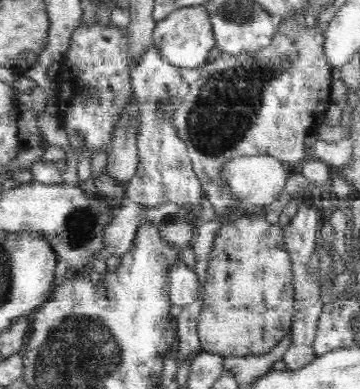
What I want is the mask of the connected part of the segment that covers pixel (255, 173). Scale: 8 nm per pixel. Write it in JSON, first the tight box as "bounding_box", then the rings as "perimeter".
{"bounding_box":[223,155,291,210],"perimeter":[[[254,155],[232,159],[225,167],[223,178],[228,180],[227,187],[232,188],[233,198],[236,201],[243,201],[250,210],[255,210],[258,207],[270,205],[280,197],[291,173],[288,167],[284,167],[284,162],[273,156]]]}

